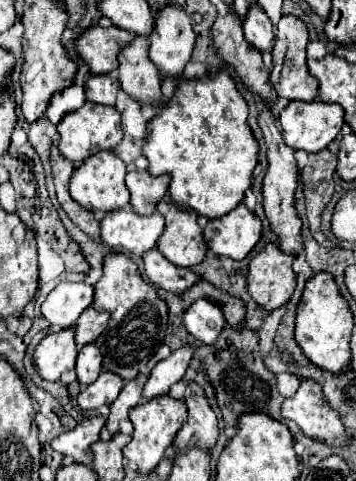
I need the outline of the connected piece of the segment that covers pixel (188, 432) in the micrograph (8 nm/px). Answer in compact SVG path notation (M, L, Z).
M186 382L184 402L188 406L188 420L178 430L174 446L200 446L210 450L218 438L218 422L204 388L196 382Z

